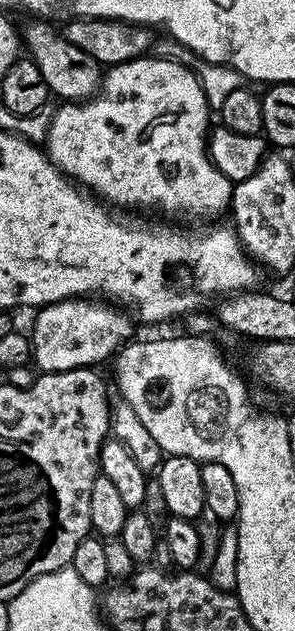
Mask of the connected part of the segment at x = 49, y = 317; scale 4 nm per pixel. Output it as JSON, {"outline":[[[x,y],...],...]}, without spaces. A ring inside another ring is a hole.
{"outline":[[[90,296],[66,298],[51,306],[41,307],[34,318],[34,327],[28,330],[32,366],[43,374],[85,370],[97,367],[97,362],[113,359],[120,347],[131,341],[135,323],[131,315],[117,310],[117,305]]]}

